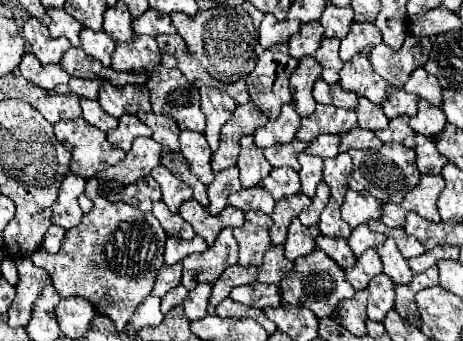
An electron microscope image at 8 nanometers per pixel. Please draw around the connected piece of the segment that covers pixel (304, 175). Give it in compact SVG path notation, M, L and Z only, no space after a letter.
M298 155L300 161L300 181L302 181L302 193L312 197L316 191L316 185L322 181L322 159L320 157L312 157L312 155Z

